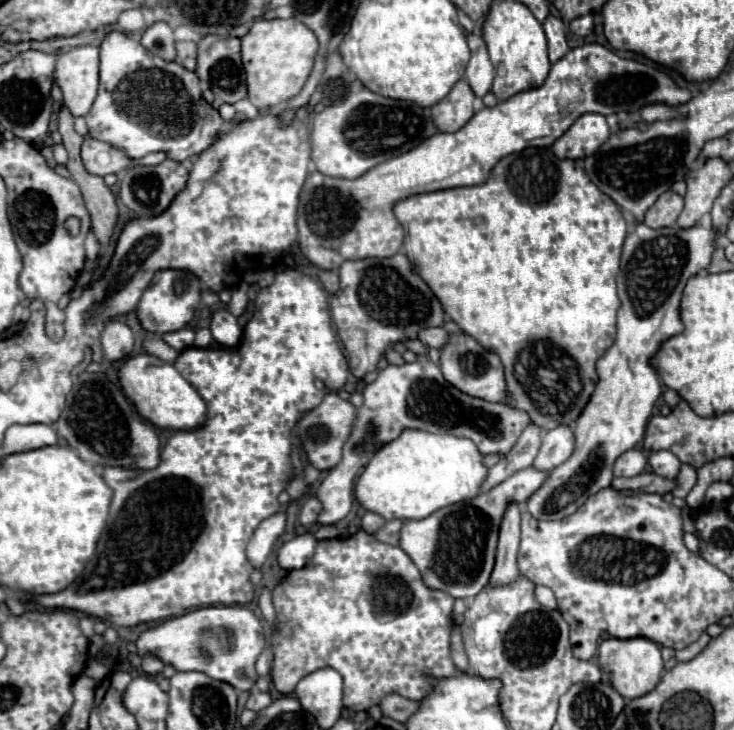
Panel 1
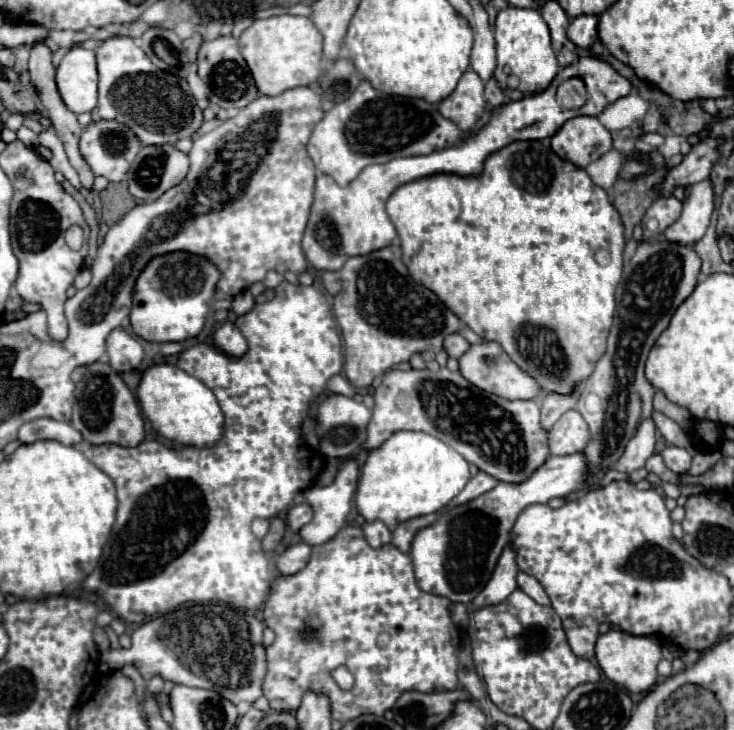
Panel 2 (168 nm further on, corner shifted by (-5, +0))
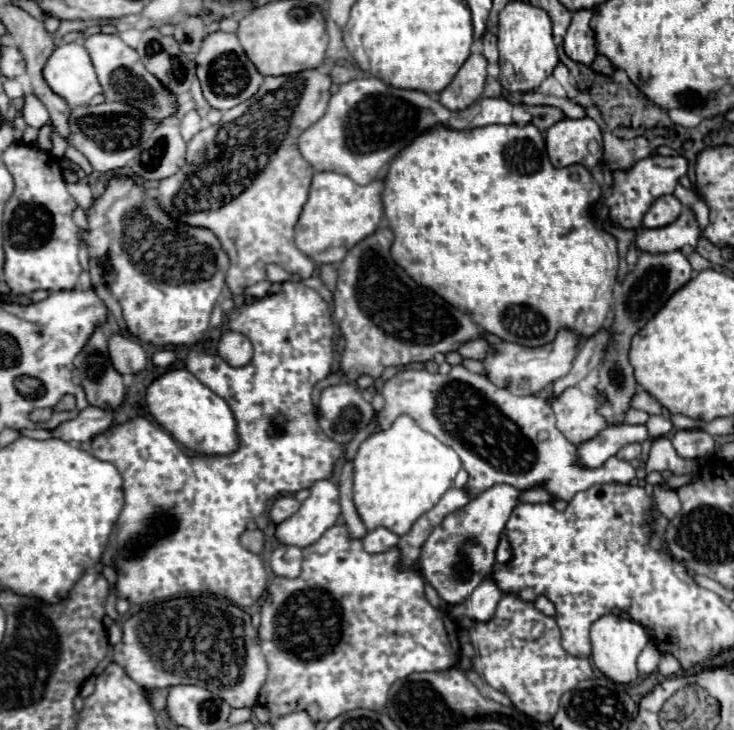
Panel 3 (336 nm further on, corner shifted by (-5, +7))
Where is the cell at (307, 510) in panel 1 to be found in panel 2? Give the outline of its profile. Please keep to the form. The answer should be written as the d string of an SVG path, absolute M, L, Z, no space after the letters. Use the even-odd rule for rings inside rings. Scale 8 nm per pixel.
M301 503L301 505L295 505L289 515L287 515L287 523L291 529L301 529L303 525L307 525L309 521L313 519L313 509L309 503Z

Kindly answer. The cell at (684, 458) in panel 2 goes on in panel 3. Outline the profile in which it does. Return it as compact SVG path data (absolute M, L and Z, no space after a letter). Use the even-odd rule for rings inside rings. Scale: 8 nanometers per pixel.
M679 430L671 442L683 458L701 458L715 450L715 440L705 430Z

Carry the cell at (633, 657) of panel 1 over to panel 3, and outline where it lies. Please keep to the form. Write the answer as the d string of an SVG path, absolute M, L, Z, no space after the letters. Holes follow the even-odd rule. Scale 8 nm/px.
M607 614L601 616L599 620L595 620L595 624L591 624L591 644L593 644L593 662L595 666L609 678L615 680L617 684L629 684L637 680L637 656L641 654L641 650L647 646L649 642L649 634L645 632L645 628L631 620L631 618L619 618L615 614Z

